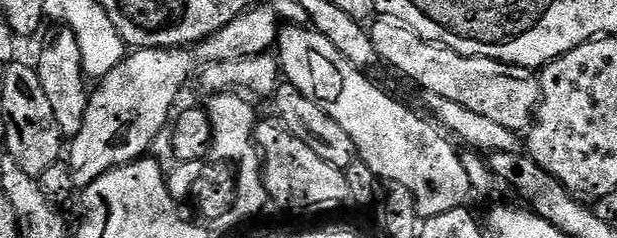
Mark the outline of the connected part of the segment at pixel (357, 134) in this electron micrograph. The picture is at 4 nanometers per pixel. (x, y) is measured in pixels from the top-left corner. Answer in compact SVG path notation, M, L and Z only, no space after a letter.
M289 25L279 30L277 42L277 65L285 76L286 84L297 87L305 99L312 101L329 119L333 119L353 139L358 160L365 162L375 173L376 178L385 179L387 183L401 183L401 187L407 187L411 197L415 201L415 211L420 218L436 217L445 211L453 211L464 204L467 193L472 192L469 177L463 167L462 156L455 155L456 146L449 145L442 132L437 133L430 120L422 121L415 113L407 113L407 109L399 101L394 101L389 94L377 86L371 85L364 70L358 65L351 65L325 39L325 35L312 31L307 27Z

